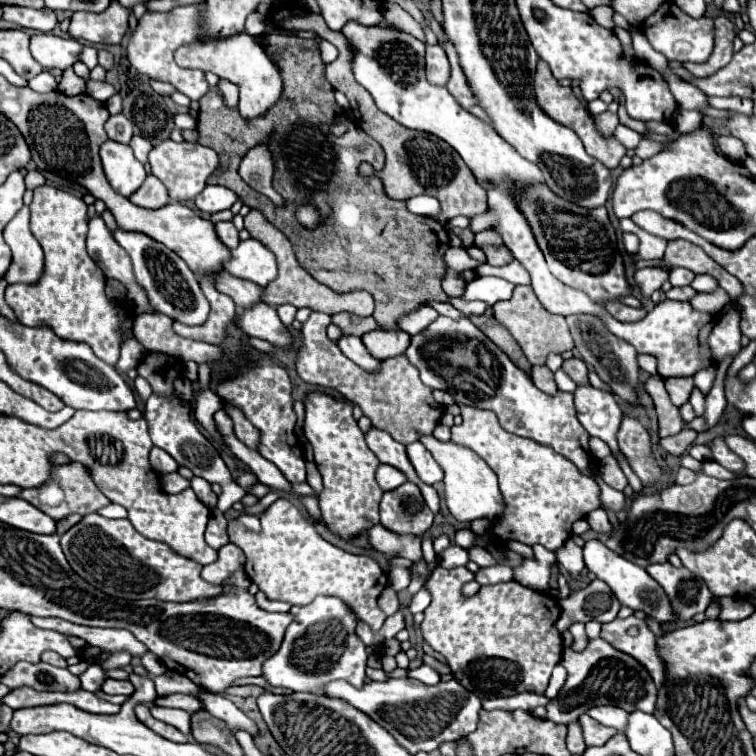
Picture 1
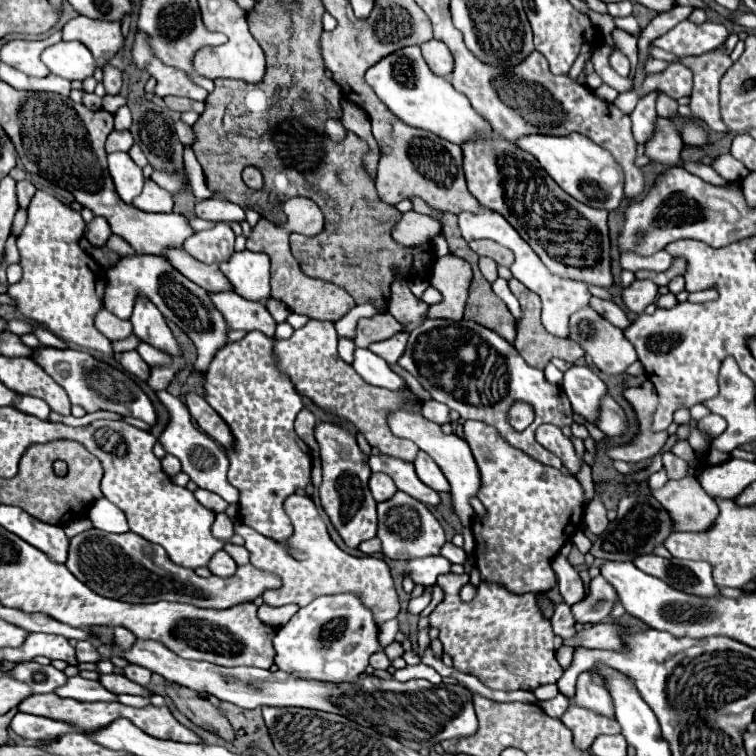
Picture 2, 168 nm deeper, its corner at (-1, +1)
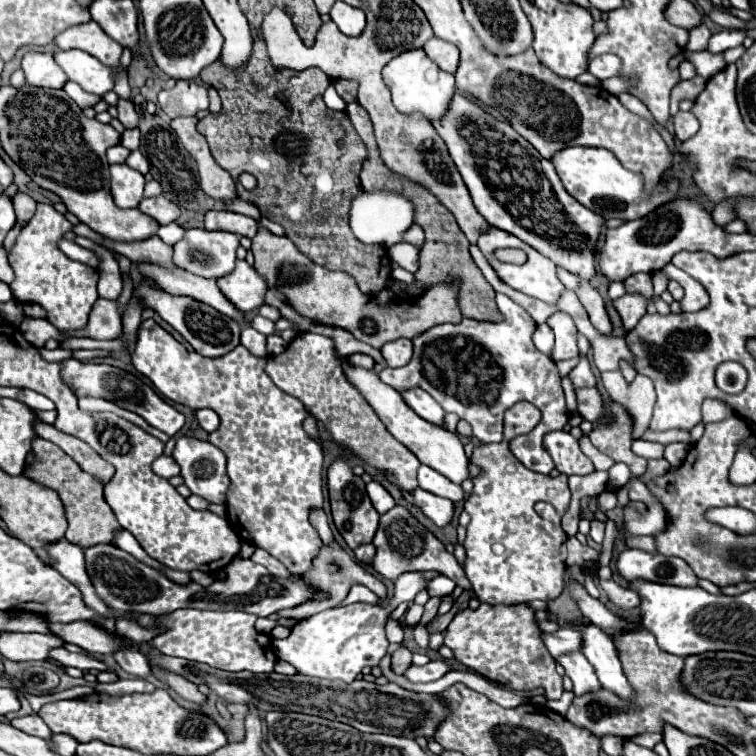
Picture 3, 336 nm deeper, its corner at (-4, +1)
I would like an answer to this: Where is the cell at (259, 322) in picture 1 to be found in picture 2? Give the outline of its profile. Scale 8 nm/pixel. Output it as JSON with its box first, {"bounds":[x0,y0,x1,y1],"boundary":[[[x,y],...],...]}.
{"bounds":[210,291,276,337],"boundary":[[[224,291],[210,295],[216,309],[224,315],[230,329],[242,329],[242,331],[262,331],[270,337],[274,337],[276,321],[270,317],[268,309],[260,301],[248,301],[240,297],[238,293]]]}

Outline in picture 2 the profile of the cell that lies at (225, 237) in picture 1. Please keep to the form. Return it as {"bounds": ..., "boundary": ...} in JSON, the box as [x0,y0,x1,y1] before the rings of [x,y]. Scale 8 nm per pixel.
{"bounds":[184,223,234,263],"boundary":[[[216,223],[210,231],[198,231],[184,241],[184,251],[204,263],[228,261],[234,253],[234,231],[228,223]]]}

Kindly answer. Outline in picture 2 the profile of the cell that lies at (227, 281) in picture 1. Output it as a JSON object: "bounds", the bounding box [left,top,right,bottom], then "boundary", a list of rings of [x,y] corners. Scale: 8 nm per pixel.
{"bounds":[164,249,234,293],"boundary":[[[170,249],[164,253],[164,257],[168,257],[168,261],[174,265],[174,269],[178,269],[182,275],[186,275],[190,281],[198,283],[200,287],[204,287],[208,293],[234,291],[230,287],[230,281],[226,279],[226,275],[214,263],[212,265],[202,263],[202,261],[190,257],[182,249]]]}

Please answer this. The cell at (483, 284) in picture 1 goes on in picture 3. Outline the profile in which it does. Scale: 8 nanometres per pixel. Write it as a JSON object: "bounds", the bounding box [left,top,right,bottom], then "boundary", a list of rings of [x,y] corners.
{"bounds":[379,293,567,475],"boundary":[[[501,293],[496,294],[495,301],[499,305],[503,321],[487,323],[487,321],[473,321],[473,319],[463,317],[461,323],[457,323],[457,325],[433,327],[433,329],[425,331],[423,335],[419,335],[417,339],[413,339],[415,353],[413,353],[413,359],[409,365],[399,367],[399,369],[387,367],[379,373],[379,377],[383,383],[387,383],[389,387],[393,387],[399,393],[415,389],[415,387],[425,389],[435,401],[439,401],[443,405],[445,411],[453,411],[461,419],[465,419],[473,427],[473,435],[481,443],[501,443],[503,441],[503,413],[519,401],[533,403],[541,411],[541,421],[527,435],[511,439],[509,449],[527,469],[549,475],[555,465],[553,465],[551,455],[547,451],[543,451],[541,437],[550,431],[561,430],[567,425],[567,405],[565,405],[565,395],[561,389],[561,377],[559,377],[559,371],[557,371],[555,363],[551,361],[551,357],[541,353],[533,345],[531,337],[533,337],[533,331],[537,325],[531,319],[531,315]]]}

